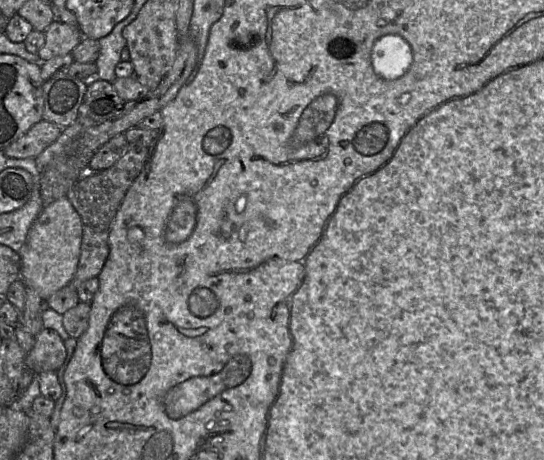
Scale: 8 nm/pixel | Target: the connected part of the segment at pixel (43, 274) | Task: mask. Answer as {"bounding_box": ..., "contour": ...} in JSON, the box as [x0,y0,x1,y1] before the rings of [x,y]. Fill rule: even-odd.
{"bounding_box":[18,197,82,302],"contour":[[[67,197],[46,205],[31,226],[18,252],[21,279],[45,302],[52,294],[74,279],[81,252],[82,220]]]}

